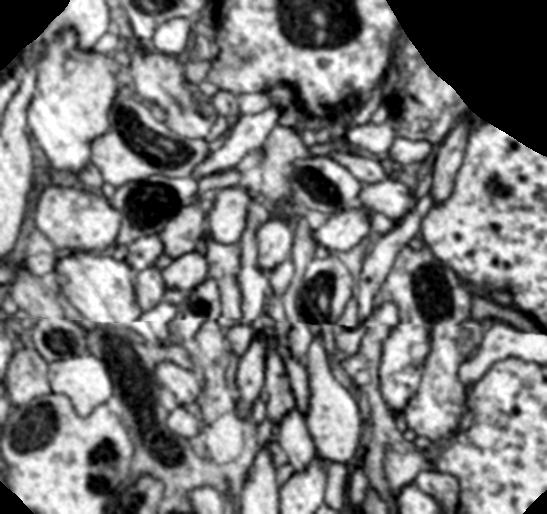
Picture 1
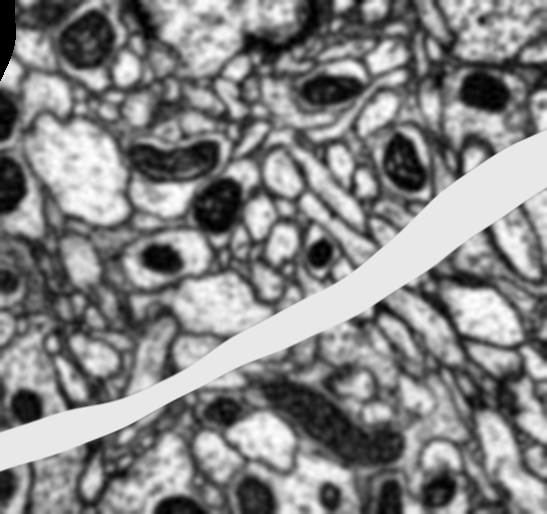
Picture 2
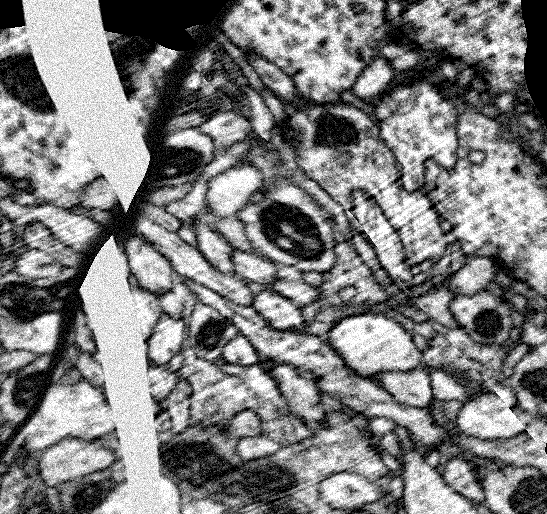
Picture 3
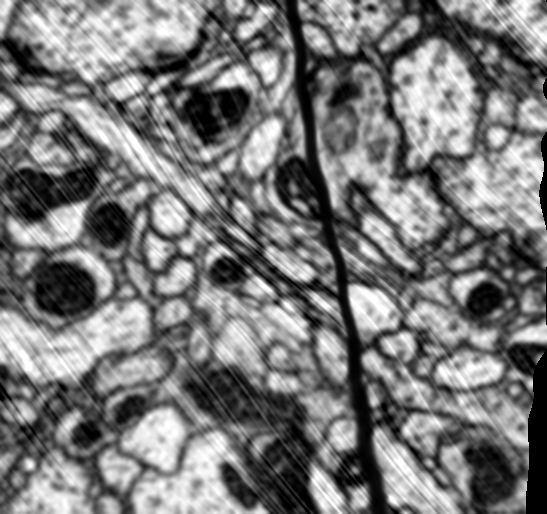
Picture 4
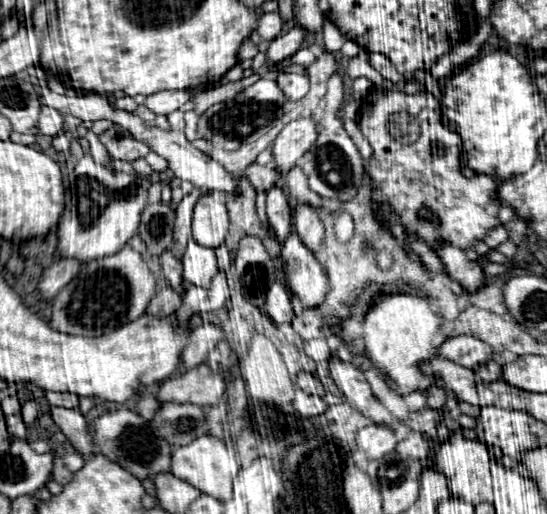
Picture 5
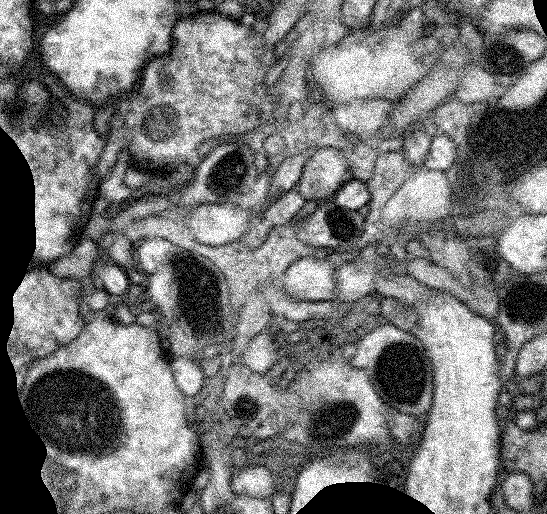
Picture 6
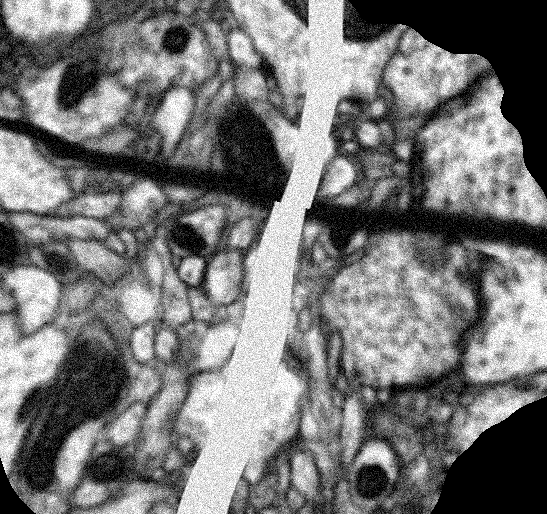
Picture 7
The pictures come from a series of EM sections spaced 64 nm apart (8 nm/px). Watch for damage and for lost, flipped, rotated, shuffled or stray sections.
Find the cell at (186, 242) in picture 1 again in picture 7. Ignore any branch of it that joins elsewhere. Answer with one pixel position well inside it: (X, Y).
(145, 200)

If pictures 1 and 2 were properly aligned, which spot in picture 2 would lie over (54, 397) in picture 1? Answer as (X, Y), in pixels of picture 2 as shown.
(251, 460)

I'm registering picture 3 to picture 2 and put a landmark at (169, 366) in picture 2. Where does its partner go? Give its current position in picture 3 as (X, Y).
(31, 480)

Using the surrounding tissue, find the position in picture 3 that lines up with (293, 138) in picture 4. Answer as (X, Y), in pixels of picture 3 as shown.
(272, 190)

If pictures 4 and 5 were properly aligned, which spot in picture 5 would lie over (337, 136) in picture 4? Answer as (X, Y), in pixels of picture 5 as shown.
(399, 131)

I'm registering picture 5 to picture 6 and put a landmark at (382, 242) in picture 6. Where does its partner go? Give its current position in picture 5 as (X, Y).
(233, 313)

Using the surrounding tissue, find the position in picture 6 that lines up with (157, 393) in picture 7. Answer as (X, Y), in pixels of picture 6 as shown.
(441, 103)

